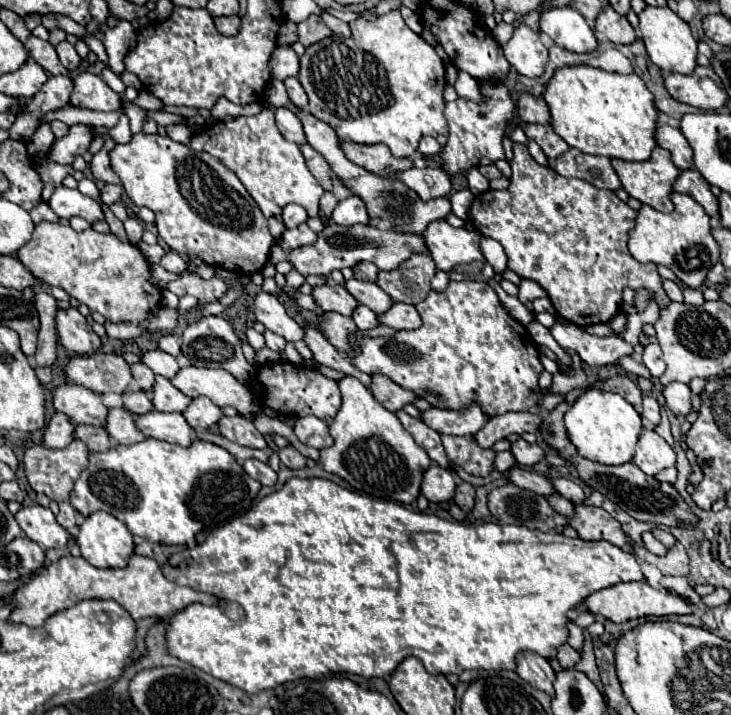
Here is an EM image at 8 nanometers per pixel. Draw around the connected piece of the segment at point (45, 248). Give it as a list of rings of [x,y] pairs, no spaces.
[[[40,222],[34,230],[30,242],[18,250],[20,262],[28,266],[28,270],[44,280],[50,286],[62,288],[70,298],[76,298],[80,304],[86,304],[90,312],[102,314],[112,324],[124,324],[130,322],[134,326],[144,326],[152,312],[162,306],[162,290],[150,282],[150,262],[140,252],[138,246],[130,242],[122,242],[114,234],[102,234],[94,228],[88,228],[84,232],[76,232],[70,226],[52,224],[52,222]]]

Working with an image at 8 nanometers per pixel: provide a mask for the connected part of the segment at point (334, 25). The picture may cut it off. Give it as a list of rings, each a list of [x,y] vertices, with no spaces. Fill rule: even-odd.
[[[322,14],[322,18],[324,18],[326,26],[328,26],[336,36],[340,36],[340,38],[350,38],[352,32],[350,32],[348,22],[342,22],[342,20],[338,20],[338,18],[330,16],[330,14]]]

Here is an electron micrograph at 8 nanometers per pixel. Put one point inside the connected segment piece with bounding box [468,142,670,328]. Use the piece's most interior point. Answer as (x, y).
(564, 234)

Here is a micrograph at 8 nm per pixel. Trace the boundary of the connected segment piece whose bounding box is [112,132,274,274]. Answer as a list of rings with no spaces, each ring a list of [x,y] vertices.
[[[140,132],[134,134],[130,144],[116,144],[116,150],[112,150],[112,168],[120,176],[130,200],[136,206],[148,206],[154,212],[158,236],[174,252],[184,256],[192,254],[202,258],[208,266],[218,266],[240,274],[256,274],[268,262],[268,254],[274,242],[272,234],[268,232],[268,218],[260,212],[238,176],[214,156],[206,152],[194,152],[190,146],[178,144],[168,136]]]

